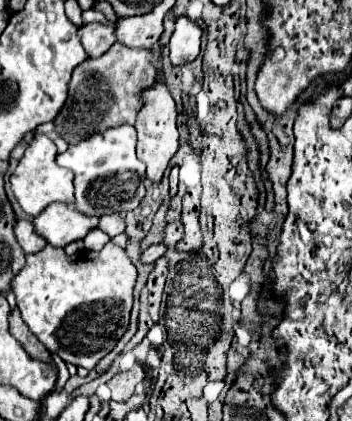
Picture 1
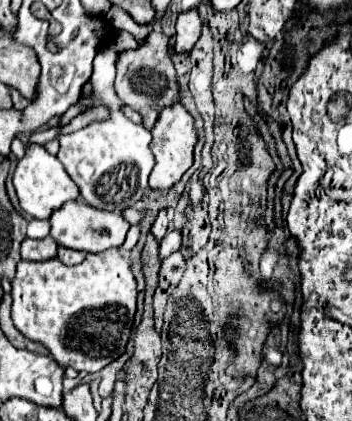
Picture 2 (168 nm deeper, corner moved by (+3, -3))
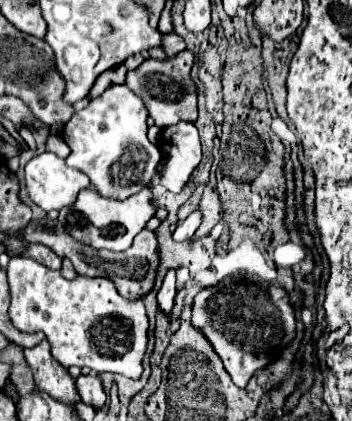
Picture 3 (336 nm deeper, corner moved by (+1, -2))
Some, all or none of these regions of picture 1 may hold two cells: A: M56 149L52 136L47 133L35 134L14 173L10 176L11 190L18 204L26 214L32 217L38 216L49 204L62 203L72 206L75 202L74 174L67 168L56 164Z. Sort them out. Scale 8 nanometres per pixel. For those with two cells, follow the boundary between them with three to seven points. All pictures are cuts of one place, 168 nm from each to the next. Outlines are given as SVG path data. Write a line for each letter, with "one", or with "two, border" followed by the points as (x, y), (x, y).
A: one

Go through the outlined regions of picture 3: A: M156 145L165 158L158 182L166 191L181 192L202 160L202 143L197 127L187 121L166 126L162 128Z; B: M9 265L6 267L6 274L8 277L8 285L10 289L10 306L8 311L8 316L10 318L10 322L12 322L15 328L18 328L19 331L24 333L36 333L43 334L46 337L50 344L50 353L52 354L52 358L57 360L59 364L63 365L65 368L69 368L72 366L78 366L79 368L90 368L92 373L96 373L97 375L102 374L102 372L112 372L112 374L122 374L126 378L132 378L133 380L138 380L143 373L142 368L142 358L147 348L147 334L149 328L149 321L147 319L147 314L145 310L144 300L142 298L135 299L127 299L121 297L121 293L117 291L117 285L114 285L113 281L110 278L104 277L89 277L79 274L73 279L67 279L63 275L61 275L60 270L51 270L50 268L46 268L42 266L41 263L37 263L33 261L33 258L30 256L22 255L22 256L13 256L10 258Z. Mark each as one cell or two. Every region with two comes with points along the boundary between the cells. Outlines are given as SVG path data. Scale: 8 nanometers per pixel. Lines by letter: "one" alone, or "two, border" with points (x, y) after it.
A: one
B: one

